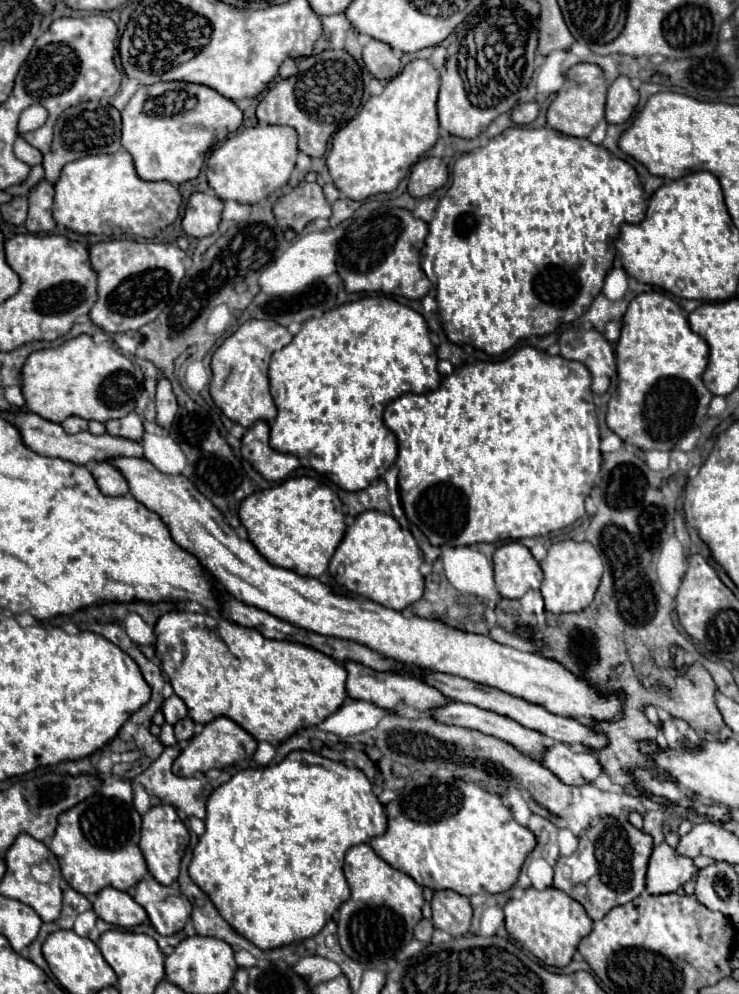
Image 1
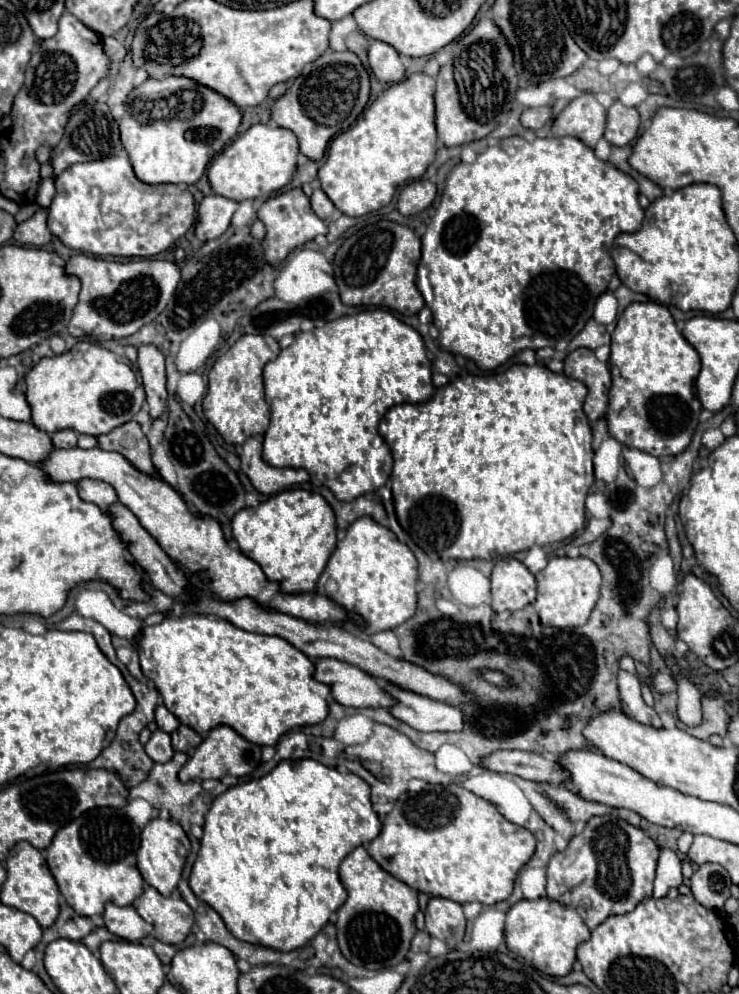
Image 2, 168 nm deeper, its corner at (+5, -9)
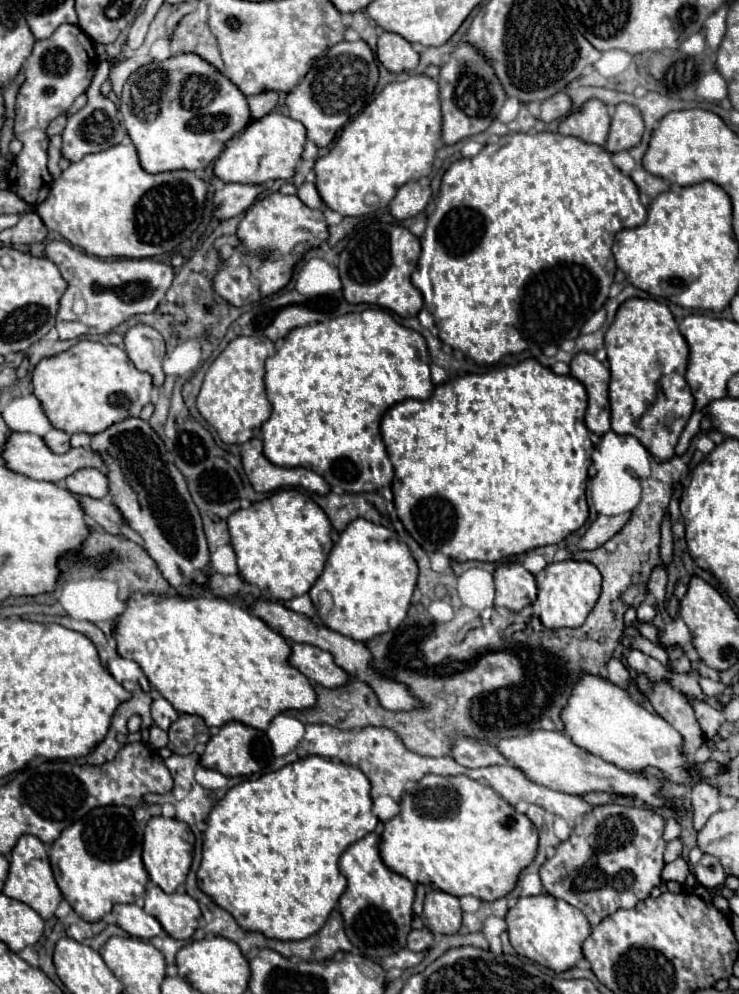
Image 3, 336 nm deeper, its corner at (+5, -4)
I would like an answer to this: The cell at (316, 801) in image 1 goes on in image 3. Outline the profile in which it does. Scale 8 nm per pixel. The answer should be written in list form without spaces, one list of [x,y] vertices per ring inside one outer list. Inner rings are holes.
[[[310,755],[304,757],[296,763],[290,763],[278,771],[270,771],[260,775],[258,779],[248,779],[242,781],[238,785],[234,785],[224,799],[212,809],[210,817],[208,817],[208,829],[204,833],[204,849],[202,849],[202,863],[198,869],[198,885],[200,889],[210,895],[222,909],[230,911],[232,917],[236,919],[236,923],[246,929],[246,931],[260,931],[266,937],[274,937],[274,939],[284,939],[284,941],[292,941],[292,939],[306,939],[310,935],[314,935],[328,919],[330,911],[334,909],[334,905],[338,903],[340,895],[346,889],[346,879],[340,875],[338,869],[338,859],[344,853],[344,849],[356,841],[360,841],[364,835],[376,831],[378,827],[378,819],[372,815],[372,797],[370,797],[370,781],[368,777],[352,765],[344,765],[344,763],[334,763],[330,759],[318,757],[318,755]]]

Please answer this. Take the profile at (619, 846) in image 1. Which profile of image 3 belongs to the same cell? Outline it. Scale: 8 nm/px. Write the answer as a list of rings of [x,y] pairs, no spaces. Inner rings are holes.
[[[606,803],[606,805],[594,807],[594,809],[584,817],[584,821],[574,827],[570,839],[564,841],[564,843],[560,843],[560,845],[556,847],[554,855],[552,855],[550,859],[546,859],[546,863],[540,867],[540,879],[542,879],[544,889],[548,891],[548,895],[552,895],[552,897],[556,897],[556,899],[564,899],[566,903],[578,907],[578,909],[588,917],[588,921],[590,921],[592,925],[598,925],[604,917],[608,917],[610,913],[614,913],[614,911],[618,911],[618,909],[632,909],[638,901],[646,899],[654,887],[658,887],[658,885],[662,883],[662,877],[660,877],[662,867],[664,867],[662,855],[664,855],[664,849],[666,849],[666,841],[662,839],[664,825],[666,825],[664,817],[662,817],[660,813],[656,813],[654,809],[650,809],[650,807],[624,807],[624,805],[616,805],[616,803]]]

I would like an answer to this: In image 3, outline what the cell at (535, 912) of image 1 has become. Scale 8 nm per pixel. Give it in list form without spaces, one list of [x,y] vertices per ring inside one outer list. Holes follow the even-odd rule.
[[[552,895],[520,897],[516,907],[508,911],[506,923],[508,923],[510,943],[516,949],[516,953],[556,973],[576,967],[578,959],[582,959],[582,943],[590,935],[590,923],[586,915],[580,909],[572,907],[570,903],[556,899]]]

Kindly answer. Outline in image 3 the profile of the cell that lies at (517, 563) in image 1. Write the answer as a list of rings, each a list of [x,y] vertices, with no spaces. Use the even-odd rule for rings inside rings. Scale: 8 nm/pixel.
[[[502,563],[494,573],[496,607],[520,611],[536,601],[536,579],[520,563]]]

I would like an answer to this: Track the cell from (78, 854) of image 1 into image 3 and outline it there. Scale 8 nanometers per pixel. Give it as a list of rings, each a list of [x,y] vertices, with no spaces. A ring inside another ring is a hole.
[[[116,805],[98,807],[84,819],[64,829],[62,835],[52,843],[50,863],[64,899],[84,921],[100,921],[106,913],[112,911],[114,905],[134,903],[138,897],[144,895],[146,883],[150,879],[142,863],[142,829],[132,817],[132,811],[128,807],[116,807]]]

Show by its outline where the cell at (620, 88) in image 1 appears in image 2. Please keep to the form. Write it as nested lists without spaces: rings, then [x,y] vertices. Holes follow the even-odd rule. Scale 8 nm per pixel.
[[[614,100],[614,104],[608,108],[604,138],[614,146],[624,146],[636,138],[638,126],[640,126],[638,110],[624,106],[620,100]]]

